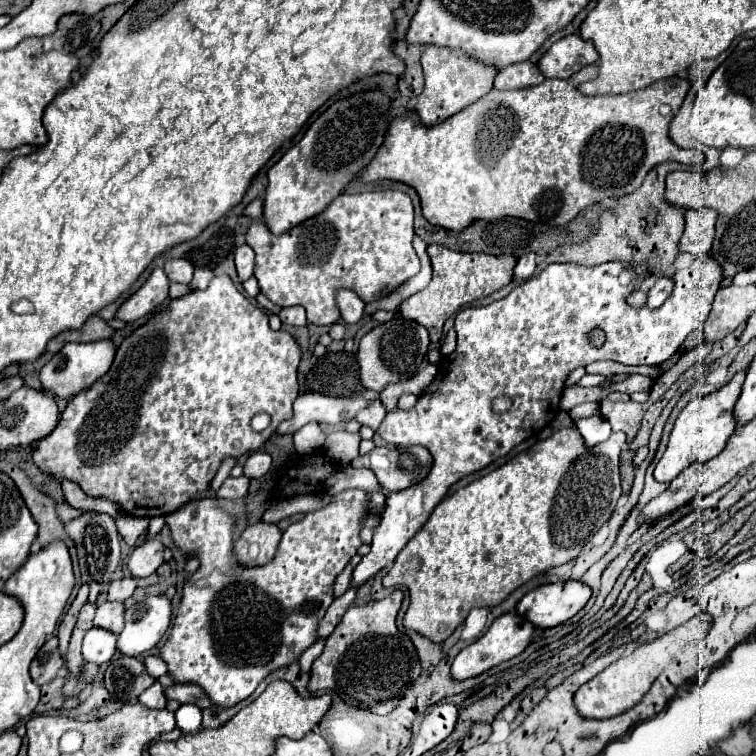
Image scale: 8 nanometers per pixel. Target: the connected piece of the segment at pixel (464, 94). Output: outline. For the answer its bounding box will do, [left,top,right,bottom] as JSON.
[416,46,498,126]

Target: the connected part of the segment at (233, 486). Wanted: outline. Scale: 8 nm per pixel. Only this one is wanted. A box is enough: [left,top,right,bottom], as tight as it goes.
[218,476,250,500]

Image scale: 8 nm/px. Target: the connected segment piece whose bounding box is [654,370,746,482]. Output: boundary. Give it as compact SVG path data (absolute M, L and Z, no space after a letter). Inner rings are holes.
M740 370L720 390L716 390L712 394L706 394L706 396L700 396L700 398L696 398L696 400L692 400L692 402L688 402L684 406L684 410L680 412L680 416L678 416L678 420L674 424L674 430L670 434L668 448L666 448L664 456L660 458L660 462L656 464L654 478L658 482L672 482L690 464L708 462L708 460L716 458L724 450L728 438L736 430L734 406L738 402L738 396L740 396L744 378L746 378L746 370Z

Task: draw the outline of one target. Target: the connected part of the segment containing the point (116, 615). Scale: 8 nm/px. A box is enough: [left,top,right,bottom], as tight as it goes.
[94,602,126,634]

